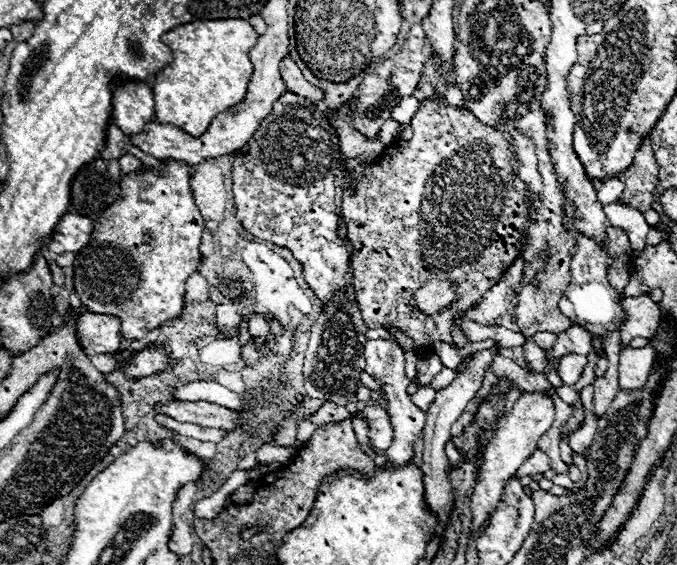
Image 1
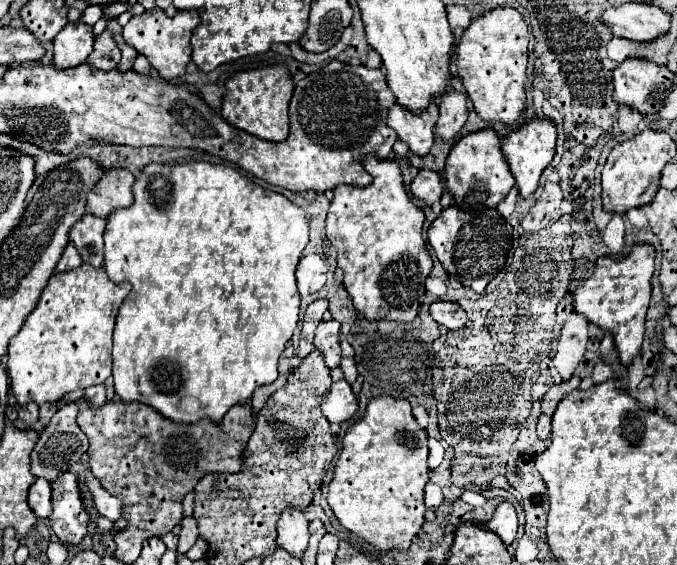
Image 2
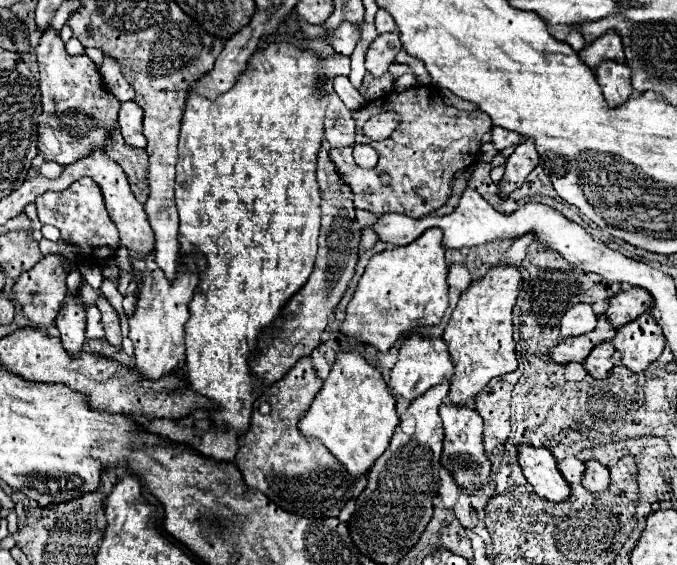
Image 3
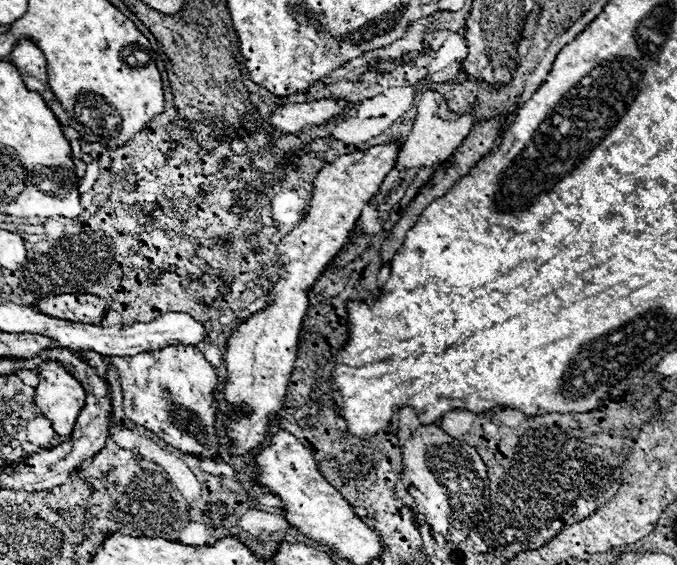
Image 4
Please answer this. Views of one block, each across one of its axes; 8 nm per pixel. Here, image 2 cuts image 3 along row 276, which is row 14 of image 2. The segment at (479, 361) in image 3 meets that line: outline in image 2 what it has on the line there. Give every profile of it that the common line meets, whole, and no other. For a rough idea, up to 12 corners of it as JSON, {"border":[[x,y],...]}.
{"border":[[510,6],[472,20],[456,68],[478,116],[526,108],[528,26]]}

